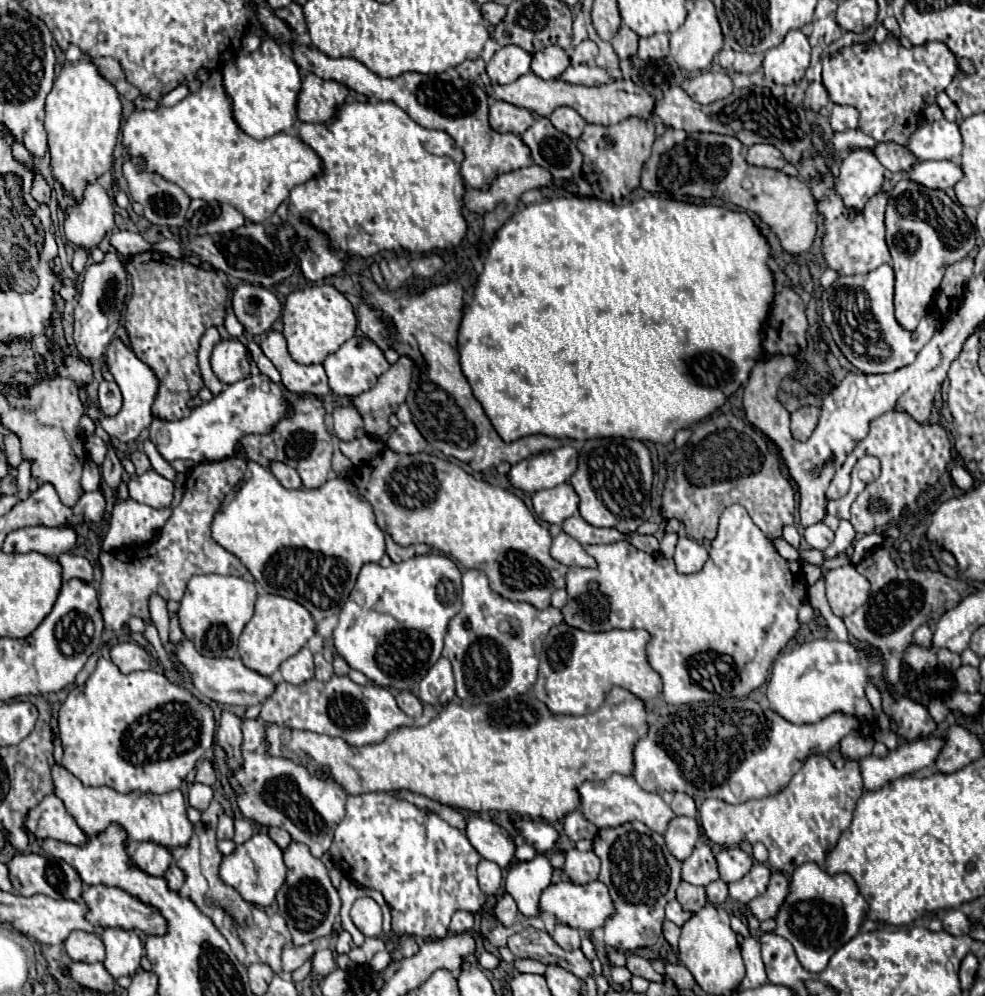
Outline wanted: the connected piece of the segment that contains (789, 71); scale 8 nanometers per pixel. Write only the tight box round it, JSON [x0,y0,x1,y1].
[762,30,810,84]

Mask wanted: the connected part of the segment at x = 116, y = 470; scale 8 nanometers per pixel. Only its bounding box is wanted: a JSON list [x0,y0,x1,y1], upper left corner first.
[102,443,124,490]

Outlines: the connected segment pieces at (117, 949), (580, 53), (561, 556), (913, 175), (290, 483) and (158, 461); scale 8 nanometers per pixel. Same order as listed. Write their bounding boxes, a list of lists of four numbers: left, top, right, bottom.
[[102,928,144,978],[570,38,598,66],[550,532,596,568],[908,160,962,190],[270,462,302,488],[144,438,176,480]]

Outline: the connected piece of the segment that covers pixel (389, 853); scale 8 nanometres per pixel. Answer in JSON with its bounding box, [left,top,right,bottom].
[330,792,488,938]

